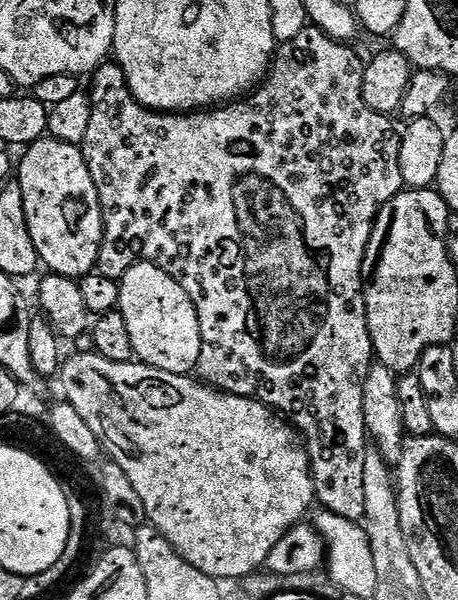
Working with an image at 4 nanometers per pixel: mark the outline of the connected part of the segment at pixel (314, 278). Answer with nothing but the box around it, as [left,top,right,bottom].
[85,26,405,522]

